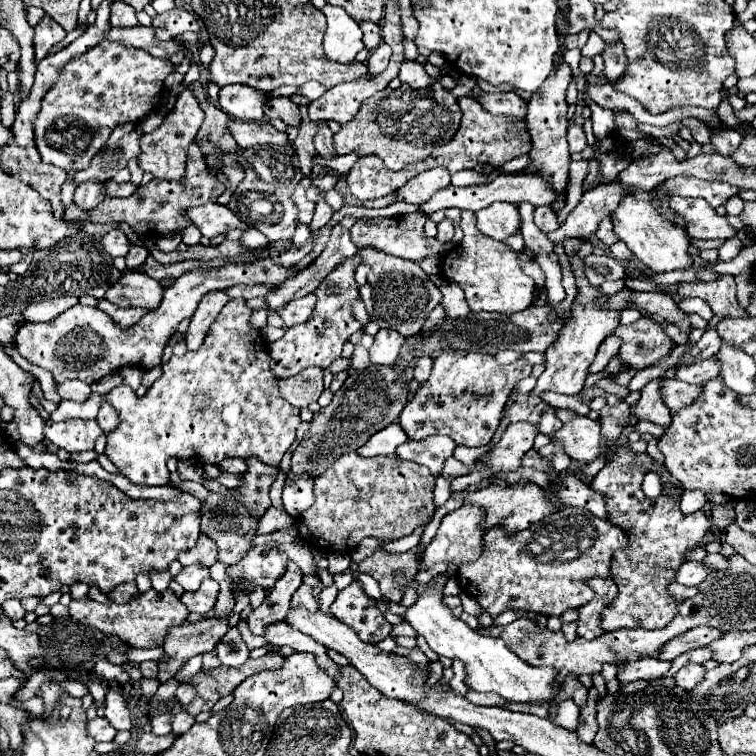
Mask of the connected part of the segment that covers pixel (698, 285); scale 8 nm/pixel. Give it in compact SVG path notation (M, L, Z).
M723 273L715 281L695 281L695 283L679 283L677 293L681 297L701 297L707 301L715 315L721 317L747 317L745 309L737 305L735 299L735 281L733 275Z

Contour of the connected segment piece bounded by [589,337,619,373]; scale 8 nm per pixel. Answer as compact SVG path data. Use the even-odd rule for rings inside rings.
M607 337L607 339L601 343L599 351L597 351L597 357L595 357L595 361L591 363L591 367L589 367L589 373L599 373L599 371L603 371L605 365L609 363L609 359L617 355L617 349L619 349L619 339L617 339L617 337Z

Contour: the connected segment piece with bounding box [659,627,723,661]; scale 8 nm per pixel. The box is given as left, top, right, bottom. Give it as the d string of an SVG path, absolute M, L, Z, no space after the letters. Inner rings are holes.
M695 627L687 633L671 639L669 643L665 643L659 651L659 659L661 661L673 661L681 653L697 649L697 647L705 647L705 645L717 641L719 637L723 637L723 631L717 627Z

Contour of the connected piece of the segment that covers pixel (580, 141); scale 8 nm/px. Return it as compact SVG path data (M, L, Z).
M571 123L571 125L569 125L567 141L569 141L569 151L571 151L571 153L581 153L581 151L587 147L587 139L585 139L583 127Z

